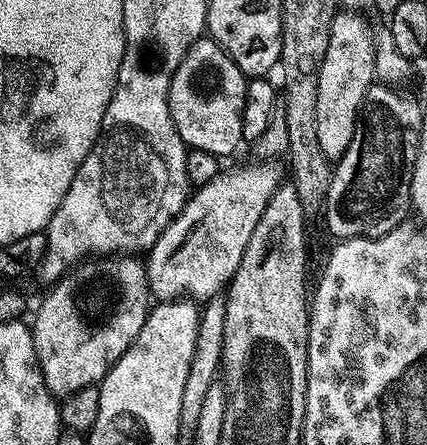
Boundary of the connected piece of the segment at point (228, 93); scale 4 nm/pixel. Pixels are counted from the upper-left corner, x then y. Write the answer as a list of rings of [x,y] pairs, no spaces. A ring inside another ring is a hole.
[[[204,35],[189,47],[185,59],[179,64],[179,69],[171,80],[171,90],[169,91],[169,111],[177,131],[181,135],[184,145],[209,151],[214,157],[226,159],[238,145],[244,144],[243,132],[241,131],[241,115],[245,107],[245,91],[247,90],[248,78],[229,59],[216,41],[212,41],[210,36]]]

